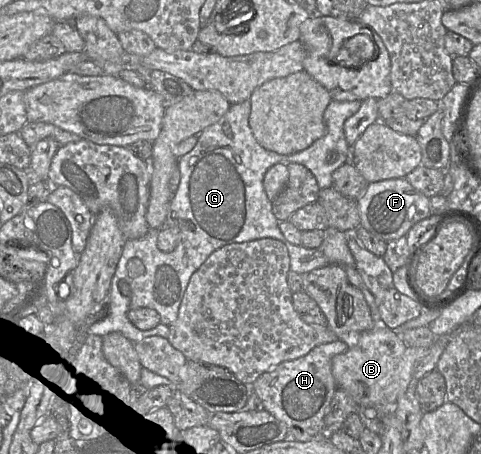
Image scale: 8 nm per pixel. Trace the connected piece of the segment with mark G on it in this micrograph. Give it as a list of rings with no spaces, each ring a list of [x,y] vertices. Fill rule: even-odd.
[[[250,99],[231,104],[228,111],[215,124],[205,128],[194,148],[178,159],[180,182],[169,204],[162,228],[177,229],[179,242],[169,253],[157,247],[159,229],[149,229],[141,238],[126,240],[114,276],[111,280],[107,315],[87,330],[87,334],[105,336],[119,332],[132,343],[144,338],[161,336],[168,339],[169,326],[178,316],[179,307],[193,273],[215,250],[232,243],[244,243],[262,238],[283,242],[288,250],[290,270],[305,275],[327,265],[355,267],[355,259],[348,247],[348,235],[333,227],[324,231],[322,244],[317,248],[293,245],[279,229],[279,221],[272,211],[263,178],[267,170],[277,163],[298,163],[308,168],[321,189],[333,187],[332,174],[344,163],[351,161],[351,147],[344,133],[345,121],[360,108],[362,101],[331,100],[323,119],[327,133],[308,148],[290,155],[281,155],[263,148],[255,139],[249,125]],[[337,152],[338,158],[329,162],[328,156]],[[132,258],[140,259],[145,271],[137,278],[127,274],[127,263]],[[136,308],[151,308],[160,315],[161,323],[153,329],[142,331],[128,319],[128,312]]]

